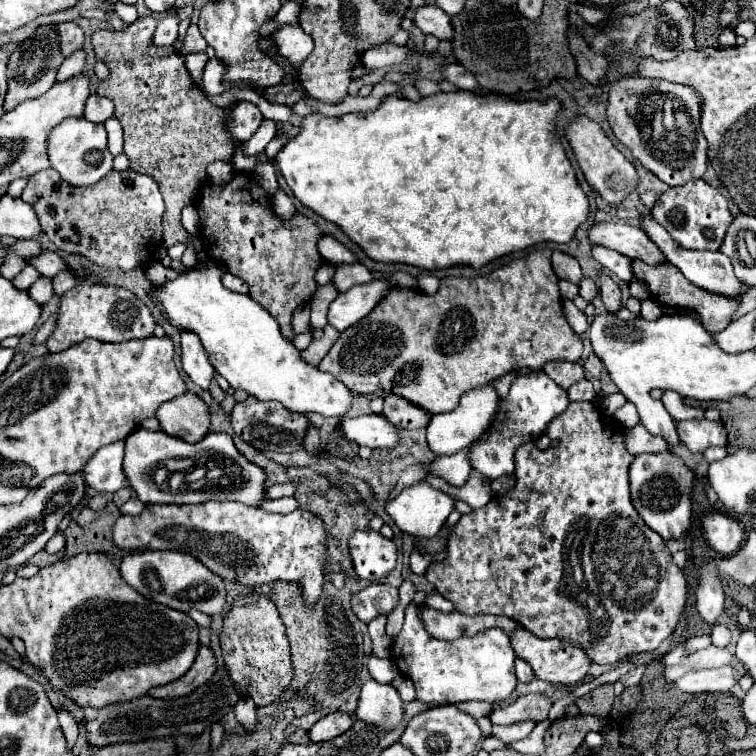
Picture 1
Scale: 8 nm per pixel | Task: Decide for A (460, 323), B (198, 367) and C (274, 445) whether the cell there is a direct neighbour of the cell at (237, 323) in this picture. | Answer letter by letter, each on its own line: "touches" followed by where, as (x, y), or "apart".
A: touches (336, 378)
B: touches (203, 347)
C: touches (279, 403)

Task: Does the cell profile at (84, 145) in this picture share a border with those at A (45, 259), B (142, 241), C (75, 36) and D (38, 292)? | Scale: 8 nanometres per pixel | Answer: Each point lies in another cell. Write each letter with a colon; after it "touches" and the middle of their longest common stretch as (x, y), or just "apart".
A: apart
B: touches (74, 185)
C: apart
D: apart

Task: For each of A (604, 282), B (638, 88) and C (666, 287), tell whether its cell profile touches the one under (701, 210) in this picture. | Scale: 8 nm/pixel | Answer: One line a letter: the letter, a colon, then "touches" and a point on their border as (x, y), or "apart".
A: apart
B: touches (685, 183)
C: apart

